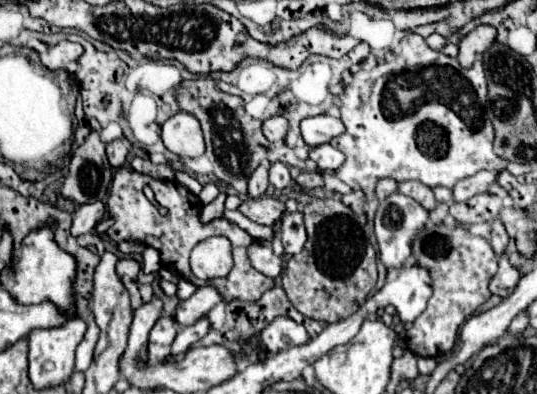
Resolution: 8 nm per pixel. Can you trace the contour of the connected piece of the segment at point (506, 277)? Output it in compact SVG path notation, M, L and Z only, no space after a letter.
M499 254L499 270L489 282L489 290L499 296L509 296L519 282L519 272L509 264L507 254Z

